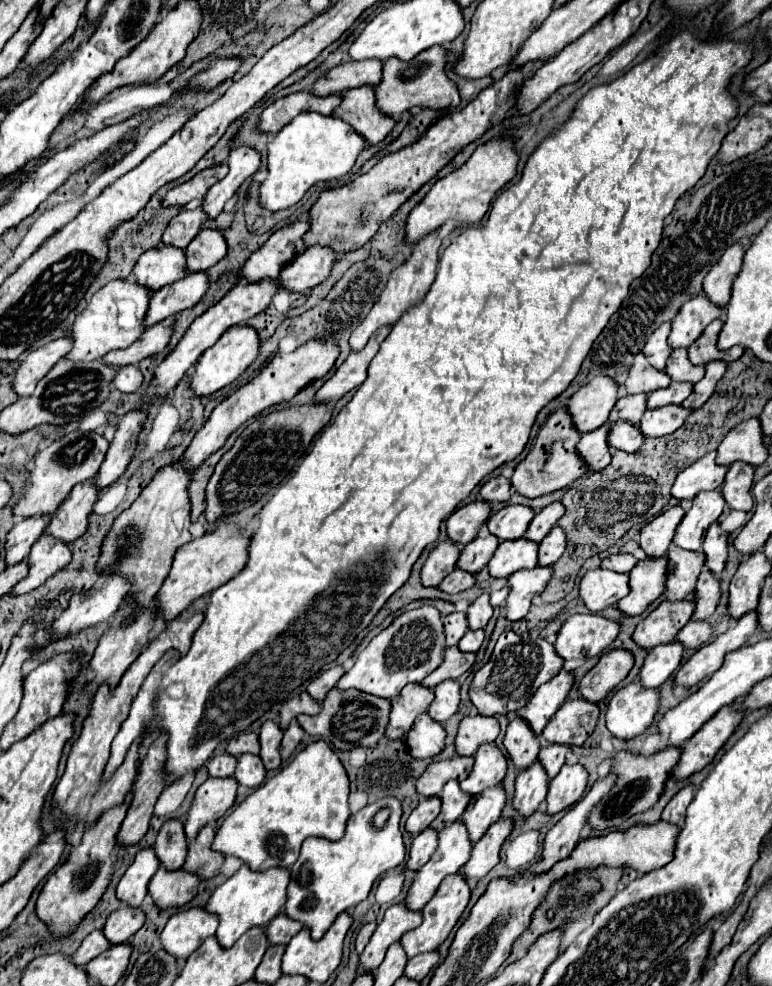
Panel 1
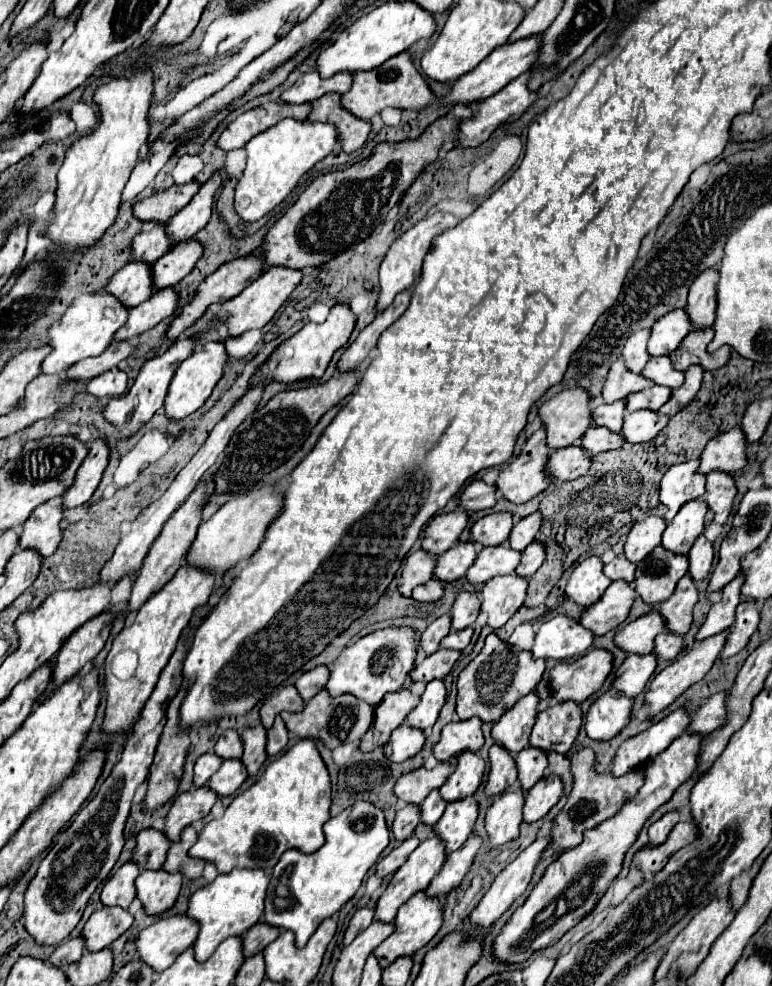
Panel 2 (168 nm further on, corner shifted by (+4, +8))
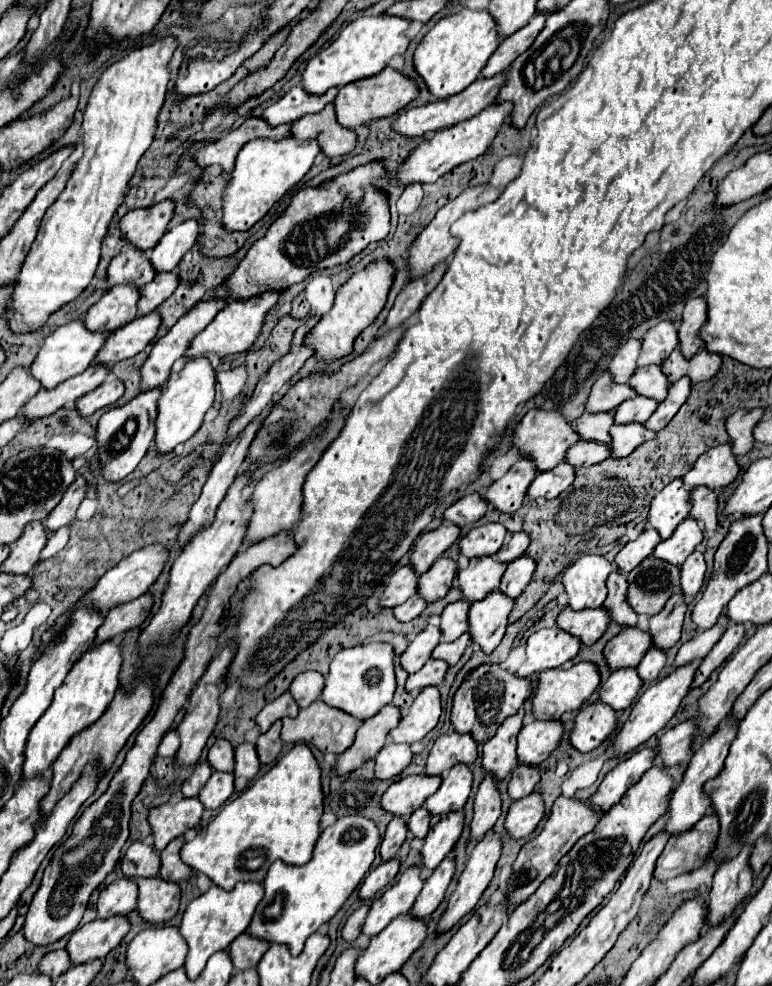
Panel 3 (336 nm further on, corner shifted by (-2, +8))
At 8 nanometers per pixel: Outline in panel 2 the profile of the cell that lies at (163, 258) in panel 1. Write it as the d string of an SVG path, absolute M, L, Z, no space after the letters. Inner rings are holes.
M142 260L128 262L124 268L120 268L112 276L112 280L106 286L106 292L120 296L120 300L124 300L128 308L132 308L152 296L154 292L152 276L154 276L152 264L142 262Z

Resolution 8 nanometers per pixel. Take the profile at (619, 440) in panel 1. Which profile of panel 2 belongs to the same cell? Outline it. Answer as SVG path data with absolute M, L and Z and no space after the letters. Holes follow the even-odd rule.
M592 424L586 430L586 434L582 436L582 440L578 440L578 444L582 444L594 456L594 454L606 452L606 450L616 450L616 448L624 446L626 440L624 440L622 434L616 434L616 432L610 432L608 428L604 428L604 426Z

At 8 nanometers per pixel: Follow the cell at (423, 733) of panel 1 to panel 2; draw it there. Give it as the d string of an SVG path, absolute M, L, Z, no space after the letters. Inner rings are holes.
M404 722L402 726L398 726L398 728L392 732L388 744L384 746L384 752L386 752L386 756L388 756L392 762L404 762L404 760L416 756L416 754L422 750L424 742L426 742L424 732L422 732L420 728L408 726L408 724Z

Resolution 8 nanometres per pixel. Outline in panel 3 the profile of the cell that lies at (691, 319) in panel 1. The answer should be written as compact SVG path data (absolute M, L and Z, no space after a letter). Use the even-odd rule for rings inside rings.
M662 322L650 328L646 336L642 338L642 350L638 358L638 366L650 366L650 364L662 364L672 350L678 348L678 334L676 324Z

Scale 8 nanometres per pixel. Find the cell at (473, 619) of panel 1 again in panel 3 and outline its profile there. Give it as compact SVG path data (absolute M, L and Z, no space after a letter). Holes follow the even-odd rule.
M452 602L444 608L444 612L440 614L442 622L440 622L440 632L442 632L442 640L444 642L454 642L458 636L462 636L466 632L466 612L468 612L470 604L462 604Z

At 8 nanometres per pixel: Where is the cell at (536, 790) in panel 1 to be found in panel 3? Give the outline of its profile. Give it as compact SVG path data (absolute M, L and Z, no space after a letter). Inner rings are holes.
M488 832L472 848L470 860L464 872L460 874L458 886L448 900L448 908L436 924L436 934L448 932L478 904L482 892L488 888L494 876L494 866L500 858L500 850L502 850L502 842L500 836L496 836L494 832Z

